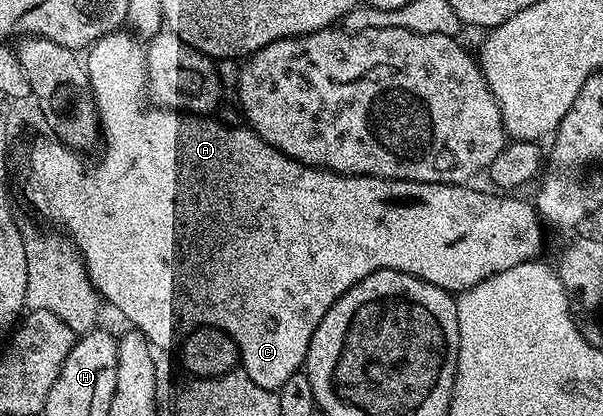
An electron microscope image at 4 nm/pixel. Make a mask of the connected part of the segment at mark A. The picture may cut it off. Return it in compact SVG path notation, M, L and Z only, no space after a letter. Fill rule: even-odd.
M118 30L116 32L109 32L103 38L95 41L92 48L88 49L87 59L84 61L84 65L86 71L89 72L89 89L93 92L94 102L97 103L97 117L101 119L101 140L103 141L103 147L100 149L100 152L102 151L101 157L98 158L97 165L93 168L92 162L88 160L90 157L86 153L76 152L73 148L66 148L56 138L35 141L33 149L29 152L29 169L25 172L25 200L43 219L58 220L62 224L60 227L63 229L64 235L73 241L73 245L81 253L81 257L85 259L85 269L89 275L90 282L93 283L94 290L97 291L98 297L102 301L104 299L110 300L133 323L130 325L148 338L149 343L153 345L154 349L161 350L161 348L169 348L173 343L174 347L182 337L192 332L195 328L203 328L206 326L217 328L221 324L229 324L229 320L233 320L233 316L237 316L237 304L277 304L277 324L301 324L301 356L303 359L306 359L309 343L319 326L319 322L323 322L323 314L327 314L327 310L331 310L333 303L347 290L351 290L351 286L355 286L360 280L367 278L373 272L378 272L384 268L394 268L400 272L411 274L423 282L431 282L431 286L439 286L443 291L450 294L460 294L471 290L479 282L483 282L503 270L511 270L511 266L519 266L528 260L538 259L542 255L540 253L541 243L545 240L546 232L546 229L543 227L543 221L538 216L536 207L530 201L528 204L527 201L520 200L517 194L495 194L499 196L492 196L489 192L476 192L475 189L469 188L473 186L466 186L465 184L420 184L414 180L385 180L382 176L341 176L338 172L329 172L325 168L308 168L305 164L300 164L298 160L293 160L287 154L275 150L275 146L263 142L263 138L259 138L248 127L228 128L227 125L220 124L217 120L209 120L213 118L205 114L174 112L172 108L157 107L156 104L150 101L147 91L147 81L145 79L145 48L143 47L142 41L128 31Z

